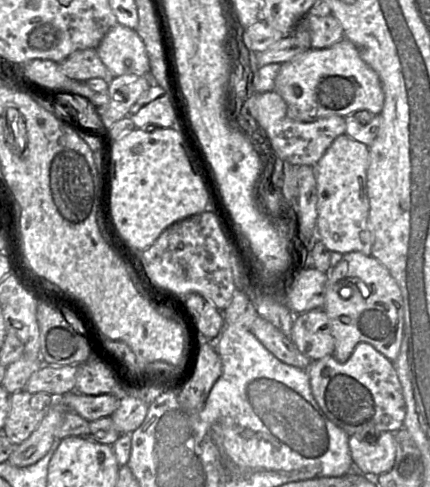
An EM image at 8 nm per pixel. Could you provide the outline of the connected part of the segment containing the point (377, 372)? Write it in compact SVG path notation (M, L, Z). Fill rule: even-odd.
M358 343L348 360L339 363L333 355L313 360L305 369L312 390L313 397L325 416L335 425L343 429L348 436L357 438L377 437L381 432L395 433L403 427L405 418L405 401L401 384L393 362L378 352L368 343Z

